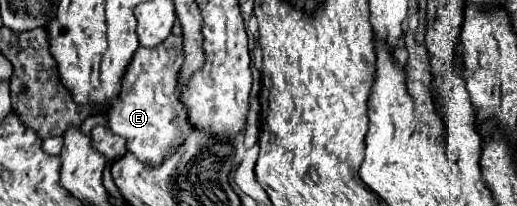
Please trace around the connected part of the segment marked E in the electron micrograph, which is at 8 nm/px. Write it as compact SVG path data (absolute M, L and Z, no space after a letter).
M182 36L166 38L156 50L138 48L122 80L122 92L108 112L110 130L126 140L126 150L150 168L160 166L192 134L188 112L178 100L178 74L184 62Z

